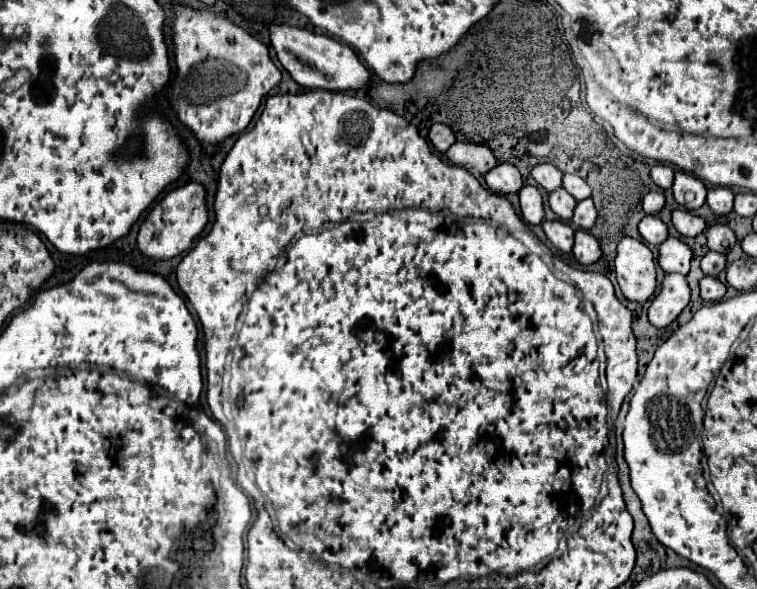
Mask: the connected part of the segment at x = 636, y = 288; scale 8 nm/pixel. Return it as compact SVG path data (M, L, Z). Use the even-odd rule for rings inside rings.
M625 236L619 242L615 274L627 300L647 302L655 292L655 260L651 250L641 240Z

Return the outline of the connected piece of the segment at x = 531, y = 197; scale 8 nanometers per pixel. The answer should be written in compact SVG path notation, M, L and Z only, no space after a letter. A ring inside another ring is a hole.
M523 186L519 192L521 214L529 224L541 224L543 220L543 198L535 186Z

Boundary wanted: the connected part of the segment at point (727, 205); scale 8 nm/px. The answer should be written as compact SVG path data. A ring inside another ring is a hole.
M709 188L707 204L715 214L729 214L733 210L733 190L731 188Z

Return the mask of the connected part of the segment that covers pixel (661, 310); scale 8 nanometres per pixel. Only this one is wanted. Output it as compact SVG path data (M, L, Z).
M665 274L661 292L649 306L649 322L657 328L669 326L689 304L689 284L683 274Z

